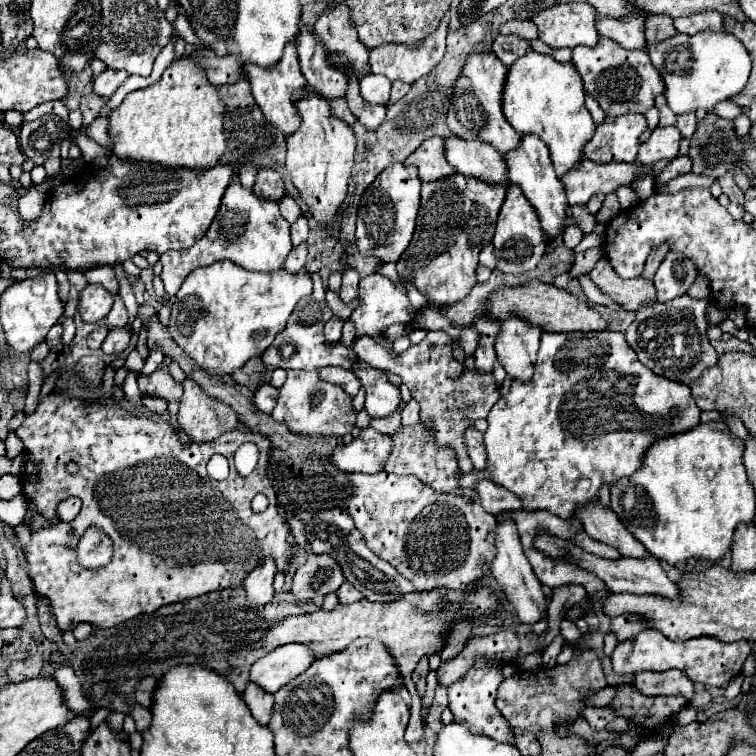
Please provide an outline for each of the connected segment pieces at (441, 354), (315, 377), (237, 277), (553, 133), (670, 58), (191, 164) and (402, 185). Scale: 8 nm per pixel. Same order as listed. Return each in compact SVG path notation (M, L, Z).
M429 331L419 345L411 345L403 355L397 355L389 347L381 347L375 339L369 339L369 335L359 335L353 341L351 349L361 361L369 363L371 367L403 377L403 383L409 387L413 399L421 405L421 419L433 423L431 431L435 443L439 447L453 447L459 457L461 471L471 473L473 463L463 443L463 433L465 427L471 427L477 419L485 419L491 407L501 397L495 377L473 371L467 365L459 363L451 353L451 337L445 331Z
M287 371L287 381L279 389L277 405L271 415L301 435L345 437L355 429L357 413L351 409L351 401L353 399L341 387L323 381L317 371Z
M217 261L213 265L193 271L185 279L183 287L175 295L177 299L171 307L171 323L167 329L173 335L175 343L207 373L229 375L233 369L243 367L249 357L263 353L273 343L275 335L285 329L285 323L293 313L297 301L309 295L311 291L313 283L307 267L303 267L299 273L289 273L285 269L261 273L261 271L245 271L243 267L237 267L233 261Z
M527 53L519 57L505 75L503 115L521 135L535 133L549 147L557 177L563 177L581 161L583 145L593 137L595 123L585 107L581 75L573 63L559 63L547 53Z
M701 31L701 35L673 35L665 39L665 43L655 43L647 47L651 63L661 73L665 83L665 97L669 101L669 109L677 115L711 109L719 101L729 99L737 91L741 91L749 79L751 57L745 51L743 43L731 35L717 35L715 31Z
M183 55L163 71L157 83L129 93L125 101L109 115L111 119L109 135L111 141L115 143L113 153L121 159L151 161L165 167L209 169L217 165L219 157L227 149L227 139L223 135L223 115L225 115L225 103L221 103L219 89L209 83L205 67L199 61L195 61L191 55Z
M399 161L389 163L377 179L361 195L357 211L357 233L355 243L361 255L375 255L379 261L397 261L415 231L415 219L419 211L419 189L417 167L403 165Z

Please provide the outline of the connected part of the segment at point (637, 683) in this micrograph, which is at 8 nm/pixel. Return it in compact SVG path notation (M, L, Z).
M671 669L663 673L651 673L651 671L641 671L633 677L631 683L637 691L643 695L681 695L687 701L693 699L693 683L683 671Z

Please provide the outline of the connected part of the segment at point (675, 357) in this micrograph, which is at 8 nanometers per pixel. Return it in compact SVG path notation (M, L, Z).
M681 295L669 303L645 305L637 311L635 321L627 327L625 339L639 355L639 361L653 373L691 385L707 367L717 363L717 353L707 339L707 305L709 299L693 299L689 295Z

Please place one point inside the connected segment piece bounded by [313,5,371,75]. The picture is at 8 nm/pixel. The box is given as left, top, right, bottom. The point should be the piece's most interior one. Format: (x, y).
(335, 28)

